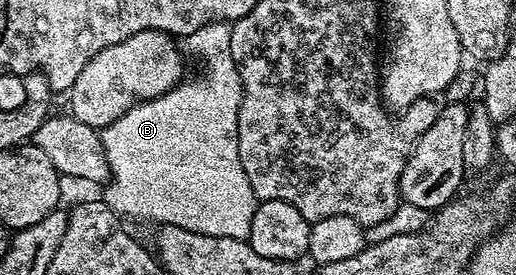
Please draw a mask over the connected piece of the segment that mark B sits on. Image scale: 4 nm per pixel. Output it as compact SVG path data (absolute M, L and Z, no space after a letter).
M217 22L207 24L199 28L194 34L186 37L186 48L192 52L200 52L204 64L208 69L201 76L185 79L183 82L171 88L166 94L156 96L152 100L142 100L134 105L126 114L122 114L113 124L106 126L100 132L101 144L105 148L106 162L109 164L111 179L107 181L108 189L102 193L104 203L110 205L121 218L129 216L132 220L153 220L153 225L173 224L186 230L194 230L198 234L210 234L222 238L238 238L247 240L250 234L250 222L254 218L254 210L257 206L256 195L242 170L242 158L238 154L238 110L242 106L242 78L238 78L238 70L234 66L234 58L230 54L231 27L227 23Z

